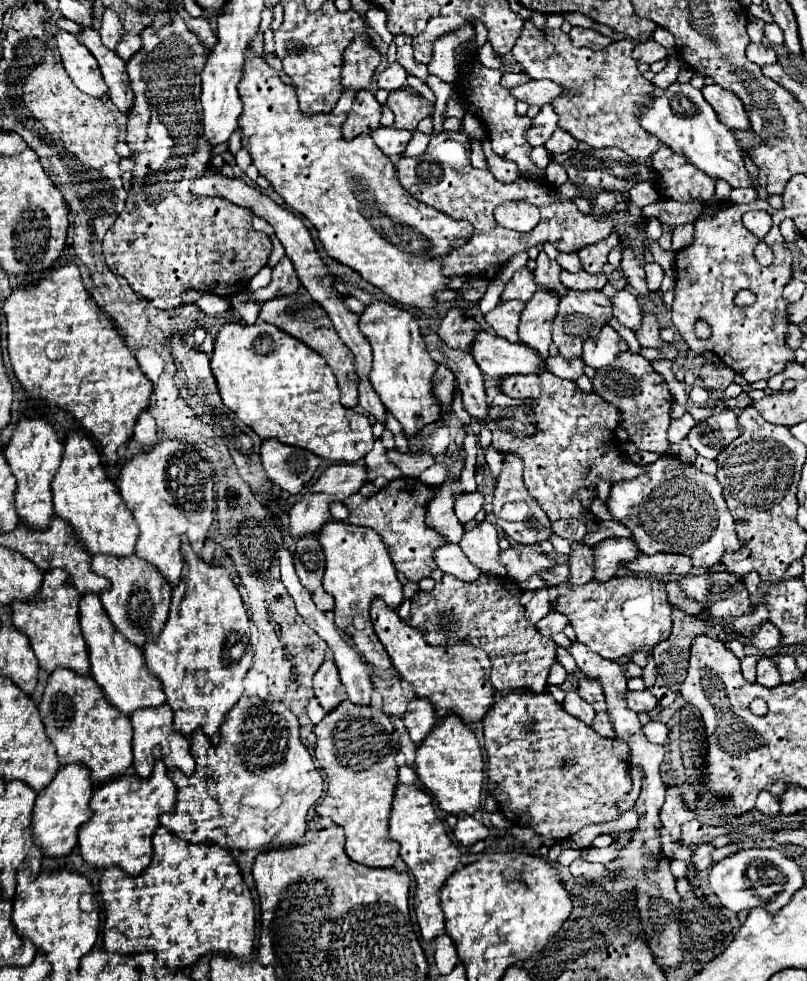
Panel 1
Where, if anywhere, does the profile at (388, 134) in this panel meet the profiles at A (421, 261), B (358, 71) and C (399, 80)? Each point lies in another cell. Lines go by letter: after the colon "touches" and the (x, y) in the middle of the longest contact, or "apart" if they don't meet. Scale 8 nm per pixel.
A: touches (378, 146)
B: apart
C: apart

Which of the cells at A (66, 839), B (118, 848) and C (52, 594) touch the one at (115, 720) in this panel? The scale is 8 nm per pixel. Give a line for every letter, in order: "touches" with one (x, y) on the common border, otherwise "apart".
A: touches (85, 766)
B: touches (109, 779)
C: touches (70, 669)

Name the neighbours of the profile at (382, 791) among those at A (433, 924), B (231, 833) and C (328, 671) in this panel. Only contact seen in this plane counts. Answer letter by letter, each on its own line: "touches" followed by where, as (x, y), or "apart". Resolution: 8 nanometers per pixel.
A: touches (388, 821)
B: touches (317, 766)
C: touches (337, 707)

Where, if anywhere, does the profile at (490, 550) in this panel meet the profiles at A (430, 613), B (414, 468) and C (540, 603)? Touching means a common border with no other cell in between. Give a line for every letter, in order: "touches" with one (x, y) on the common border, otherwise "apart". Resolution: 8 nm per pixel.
A: touches (493, 574)
B: apart
C: apart

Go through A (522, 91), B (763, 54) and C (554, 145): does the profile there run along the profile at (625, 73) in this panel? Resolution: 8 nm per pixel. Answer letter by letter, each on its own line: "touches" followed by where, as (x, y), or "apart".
A: touches (553, 82)
B: apart
C: touches (569, 133)

